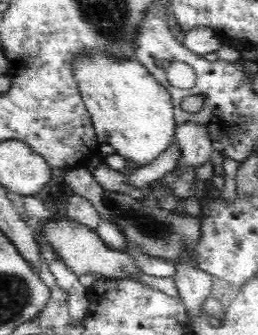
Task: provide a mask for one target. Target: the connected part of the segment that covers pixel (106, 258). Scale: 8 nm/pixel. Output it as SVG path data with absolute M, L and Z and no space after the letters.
M59 219L59 223L55 225L47 225L47 240L51 245L56 248L59 255L65 260L65 263L77 275L81 273L100 273L101 279L119 278L121 279L124 274L139 272L136 269L136 264L132 261L127 254L120 251L111 251L109 248L104 247L101 239L87 228L79 228L69 224L65 219Z

